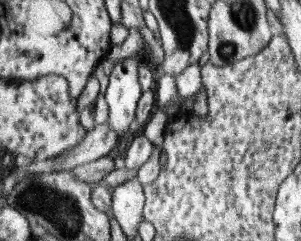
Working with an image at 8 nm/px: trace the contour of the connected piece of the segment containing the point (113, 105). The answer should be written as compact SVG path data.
M133 55L117 63L109 75L105 99L109 107L107 123L117 135L125 135L136 119L136 107L143 91L138 80L142 55Z

